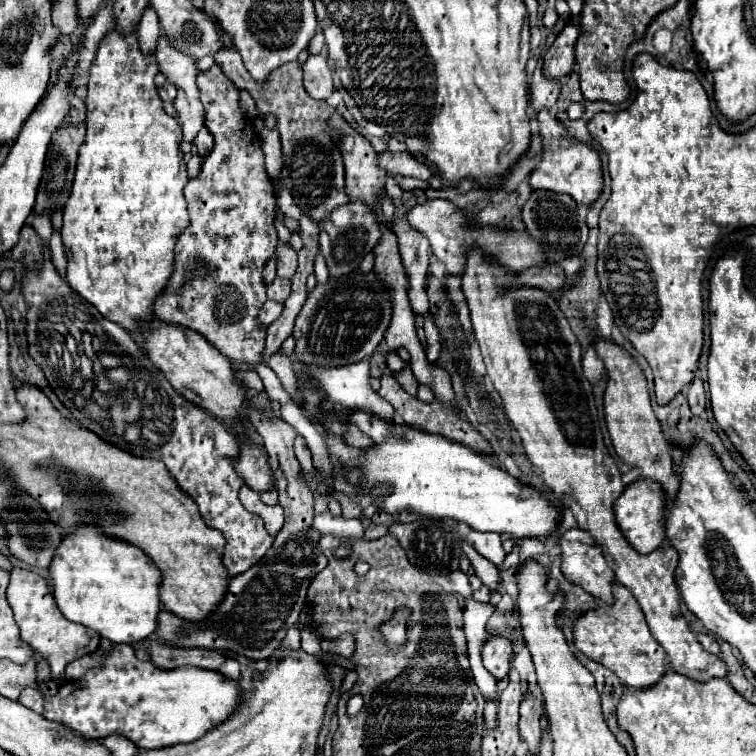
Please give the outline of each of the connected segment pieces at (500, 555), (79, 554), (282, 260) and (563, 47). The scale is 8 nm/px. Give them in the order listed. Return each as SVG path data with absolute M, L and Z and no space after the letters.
M471 531L467 535L467 543L485 559L489 559L493 565L501 565L505 559L505 551L501 547L501 537L499 533L479 533L479 531Z
M77 525L61 539L49 575L55 603L69 621L91 627L113 643L143 641L155 631L161 573L139 547L109 539L101 527Z
M279 241L275 255L277 255L277 277L291 279L297 271L297 251L289 243Z
M567 23L565 29L555 39L555 43L549 47L549 51L543 57L543 75L547 79L559 79L571 73L577 35L579 35L579 25Z

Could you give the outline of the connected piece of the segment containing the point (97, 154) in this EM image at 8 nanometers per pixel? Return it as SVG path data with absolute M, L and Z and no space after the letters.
M113 29L103 37L87 85L87 137L79 151L71 197L63 211L61 237L63 245L73 253L67 263L67 283L83 299L95 305L101 315L119 323L127 331L135 331L137 321L153 317L151 299L165 289L173 271L175 237L189 223L183 197L183 187L189 177L179 149L181 127L175 117L163 111L163 99L155 85L157 73L157 59L153 53L145 55L139 49L137 31L123 35Z

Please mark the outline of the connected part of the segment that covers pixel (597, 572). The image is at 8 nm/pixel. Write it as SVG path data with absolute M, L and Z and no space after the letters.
M573 527L573 529L567 529L561 537L559 537L559 545L561 545L561 571L565 575L567 581L571 581L573 585L579 585L583 587L587 593L591 593L593 597L605 601L605 603L611 603L613 601L613 593L611 593L611 583L615 579L615 573L613 569L607 565L603 553L601 553L601 547L593 543L593 539Z

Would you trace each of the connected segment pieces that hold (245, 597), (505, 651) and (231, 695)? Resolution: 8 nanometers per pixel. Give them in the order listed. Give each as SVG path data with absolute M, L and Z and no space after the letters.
M257 393L251 399L251 407L247 411L249 421L263 437L269 469L279 491L279 505L285 507L285 525L277 533L267 555L249 571L229 581L223 601L217 605L217 611L213 615L201 619L201 623L195 623L185 621L179 615L173 615L163 609L157 619L157 635L163 645L203 647L221 653L229 651L253 661L261 661L273 655L273 649L279 647L287 629L297 623L299 613L305 607L307 587L311 579L327 565L327 561L319 549L319 533L311 525L313 493L307 483L297 477L301 467L293 453L293 441L297 437L297 431L271 409L271 399L267 397L267 393Z
M489 635L487 641L483 643L483 649L481 649L485 669L495 679L505 677L509 671L509 665L511 665L511 653L513 653L513 643L507 637Z
M113 645L113 651L107 653L99 667L87 671L87 675L77 681L67 681L59 687L55 697L45 697L45 701L45 719L61 721L87 739L101 739L111 733L119 733L141 749L161 749L177 743L191 743L219 727L219 723L227 721L239 709L241 691L237 681L227 679L219 671L199 671L199 667L163 671L151 661L139 661L131 645Z

